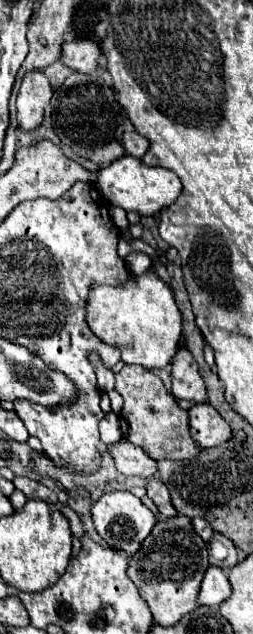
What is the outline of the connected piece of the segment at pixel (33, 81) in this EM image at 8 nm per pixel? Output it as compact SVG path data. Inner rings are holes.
M28 72L20 84L16 108L18 108L18 124L22 130L34 130L44 116L44 106L52 98L52 86L48 78L40 72Z

